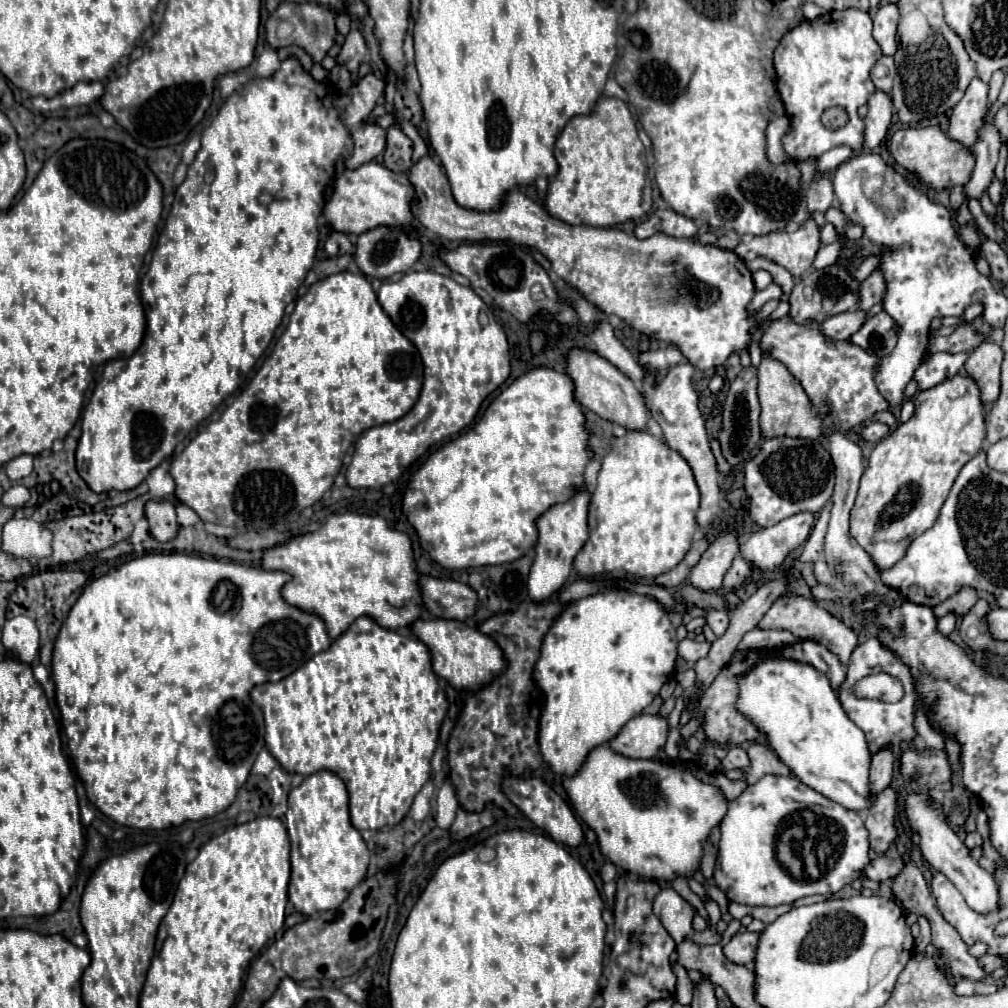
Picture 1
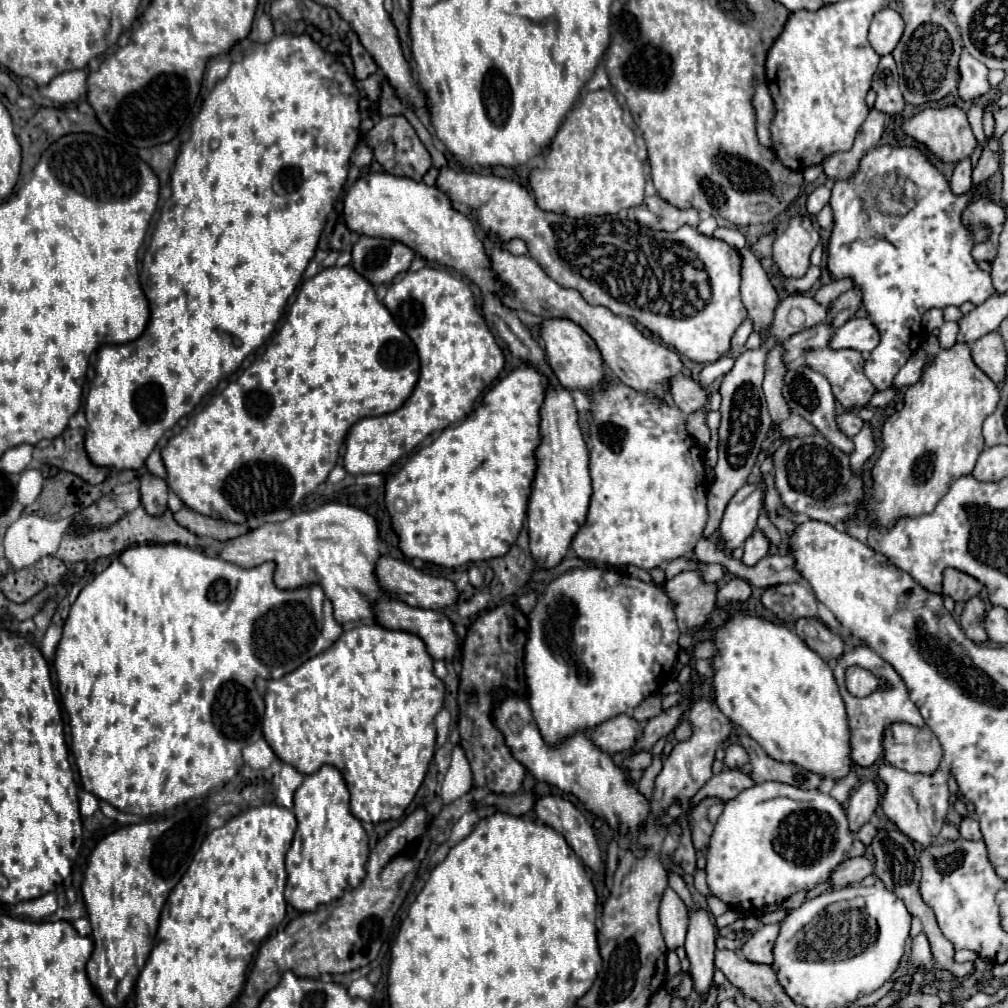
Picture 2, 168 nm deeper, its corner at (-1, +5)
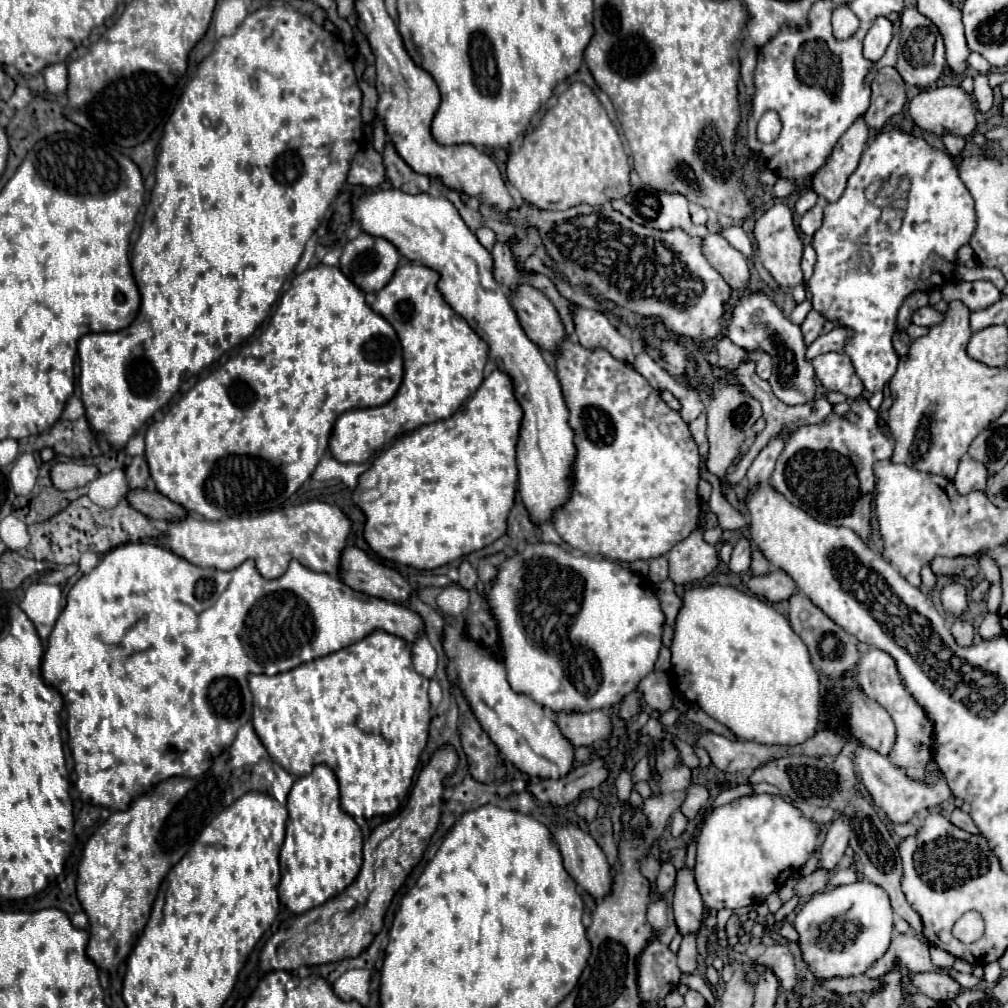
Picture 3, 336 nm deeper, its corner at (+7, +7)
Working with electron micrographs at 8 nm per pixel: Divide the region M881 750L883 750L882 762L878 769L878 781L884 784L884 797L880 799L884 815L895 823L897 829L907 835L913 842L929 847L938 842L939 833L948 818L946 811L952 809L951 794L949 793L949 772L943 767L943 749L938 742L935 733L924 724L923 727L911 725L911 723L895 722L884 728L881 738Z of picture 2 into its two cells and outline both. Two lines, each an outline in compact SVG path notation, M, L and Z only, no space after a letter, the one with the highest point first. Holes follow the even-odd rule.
M895 722L884 728L881 738L882 761L909 772L931 775L942 765L943 749L935 733L924 724L923 727L911 723Z
M885 761L880 763L878 781L884 784L884 797L880 799L884 815L895 823L897 829L907 835L913 842L929 847L938 842L939 833L948 818L946 811L952 809L951 794L949 793L949 772L943 765L938 766L931 775L920 772L909 772L899 767L894 767Z

